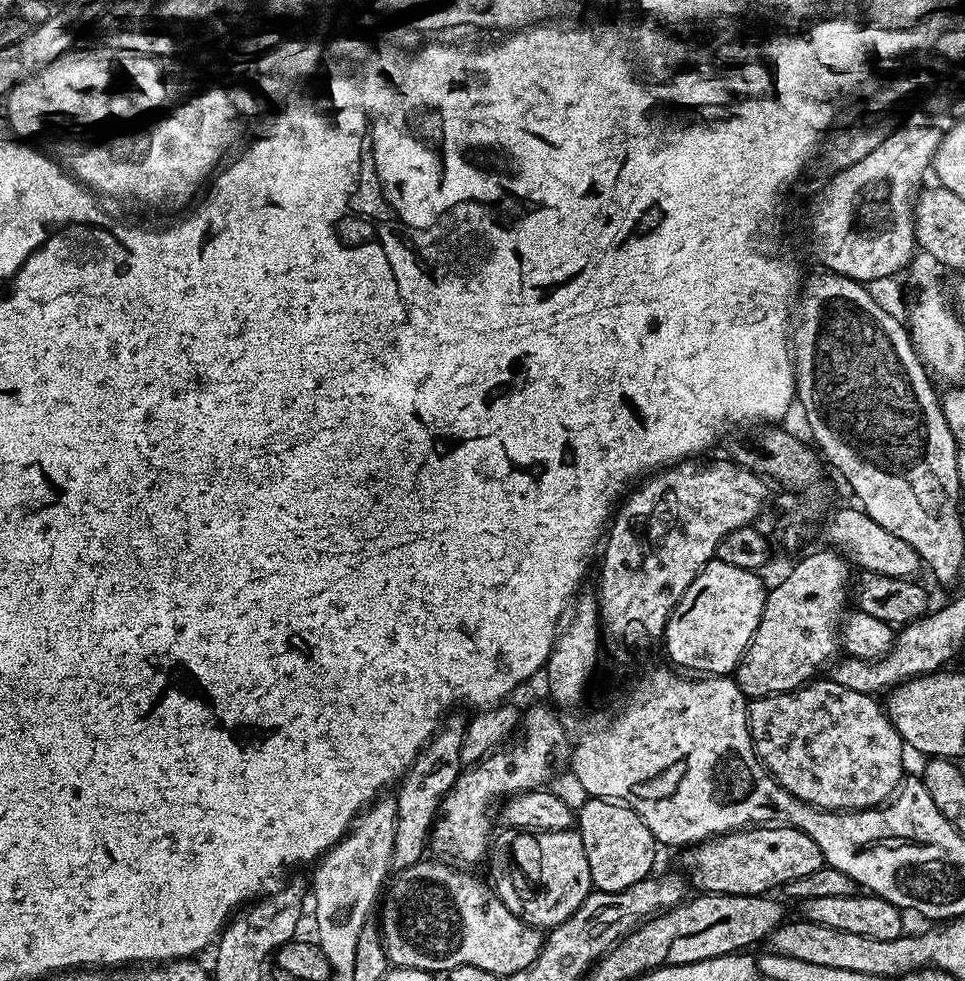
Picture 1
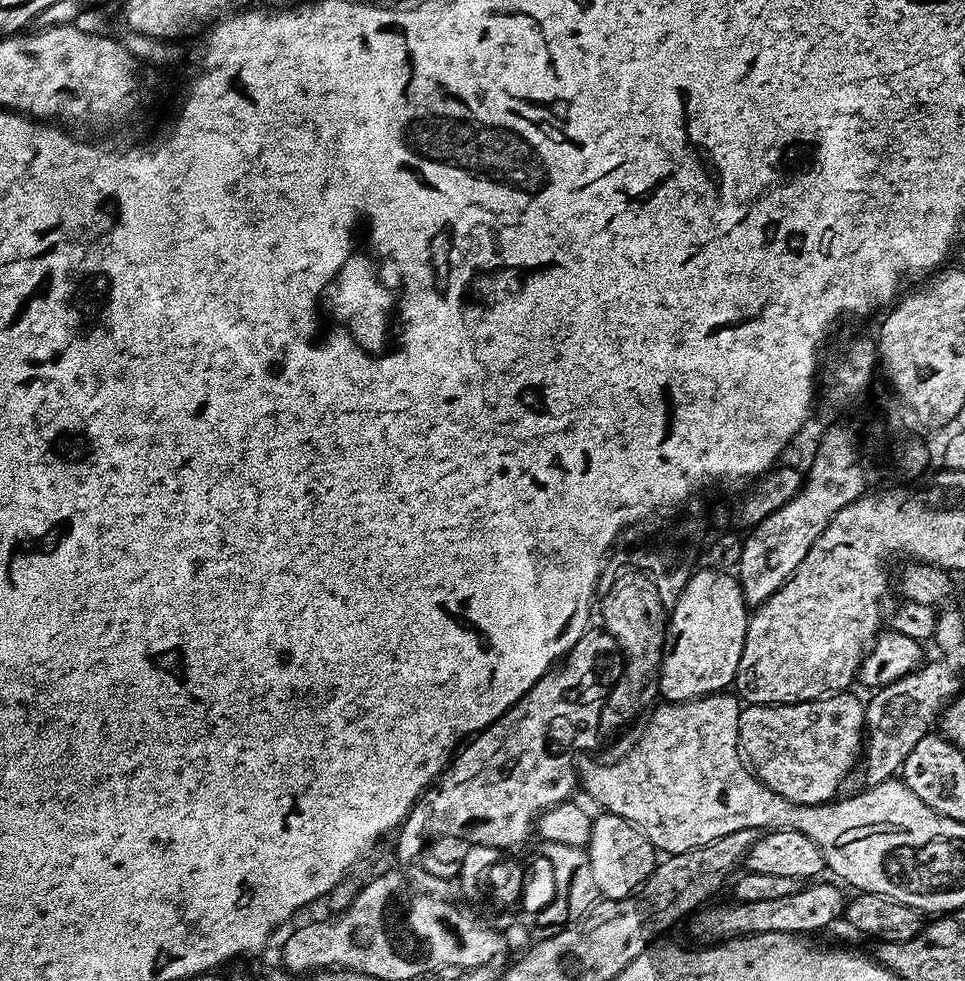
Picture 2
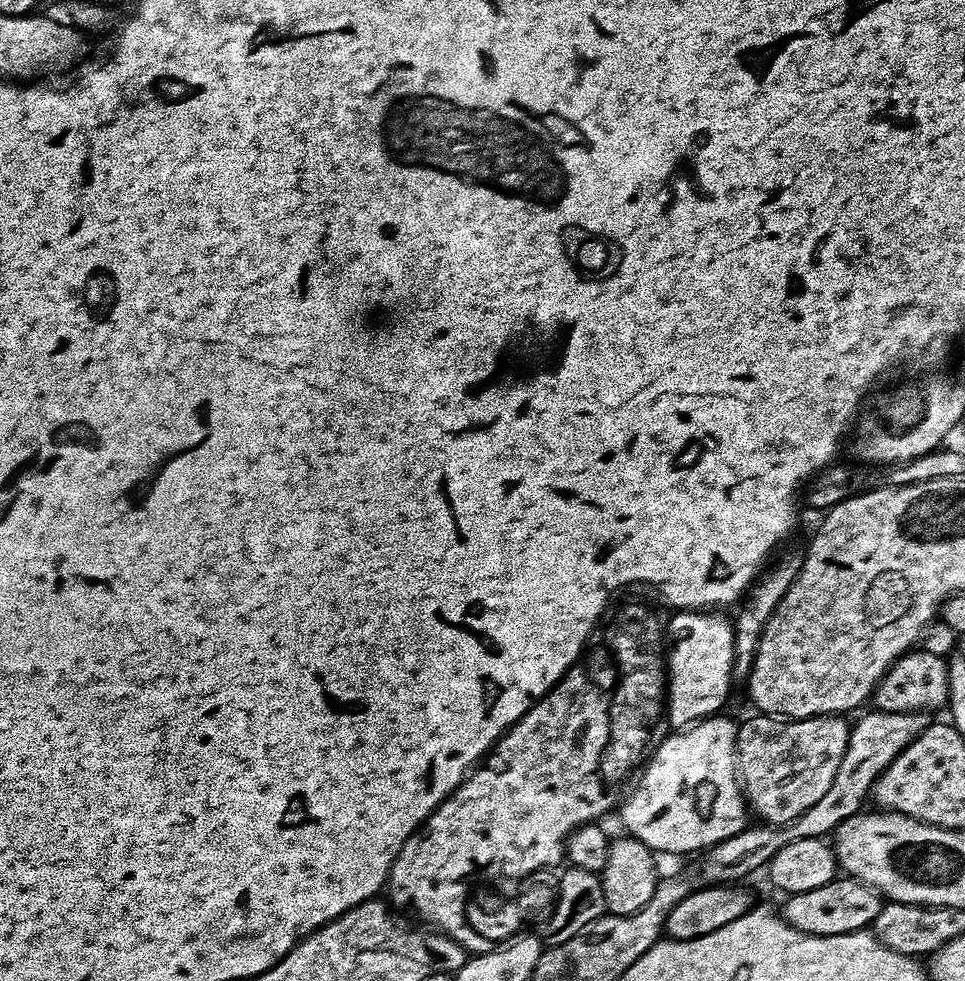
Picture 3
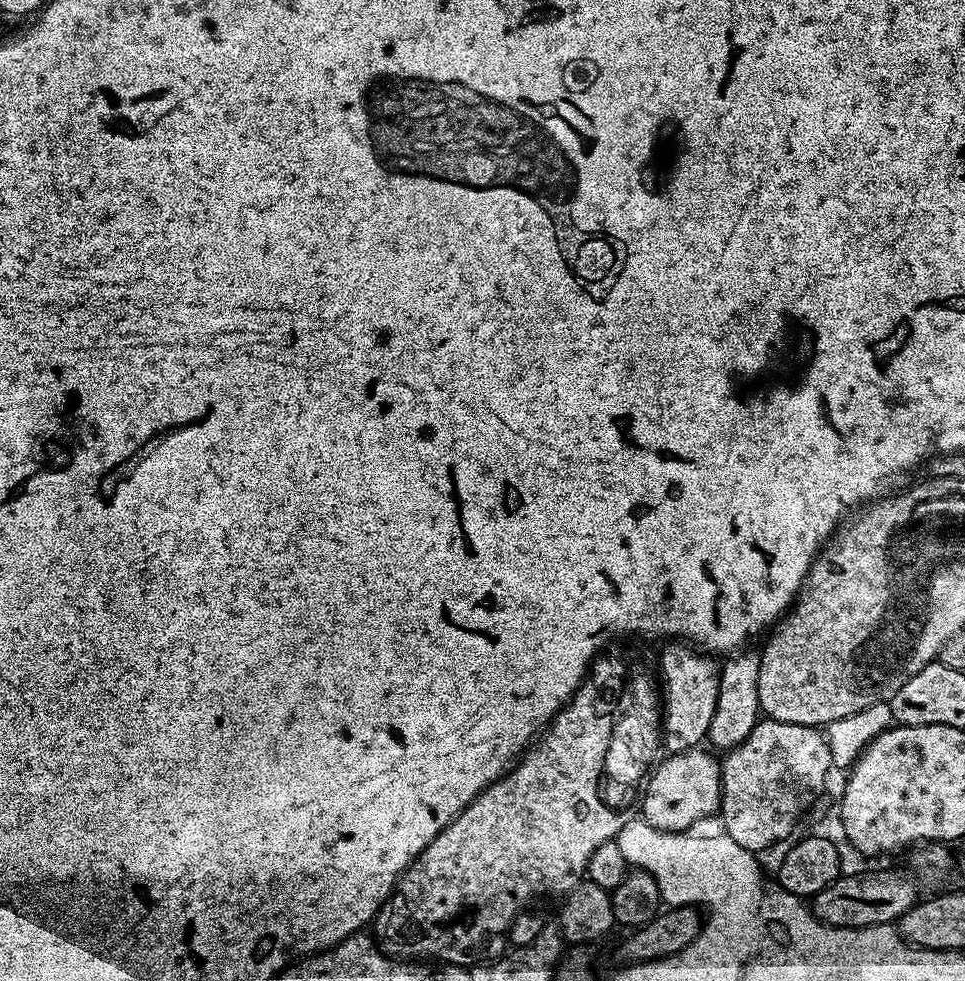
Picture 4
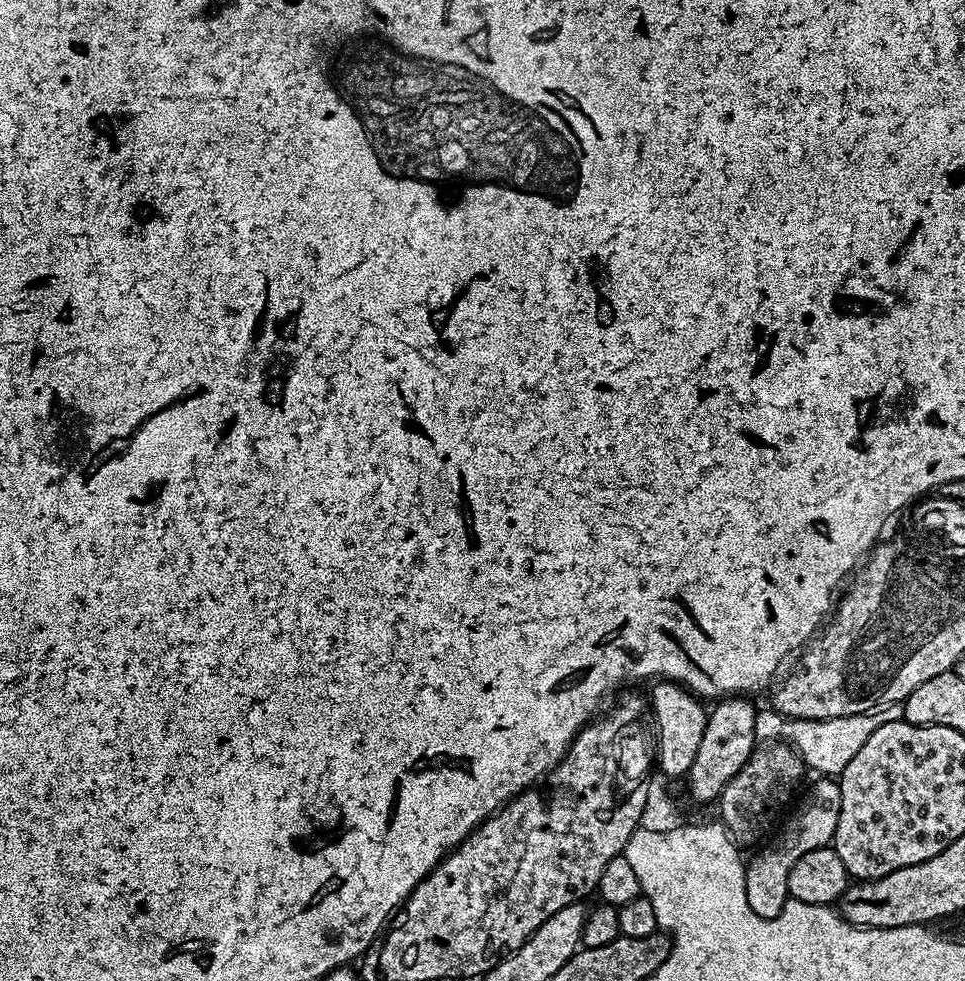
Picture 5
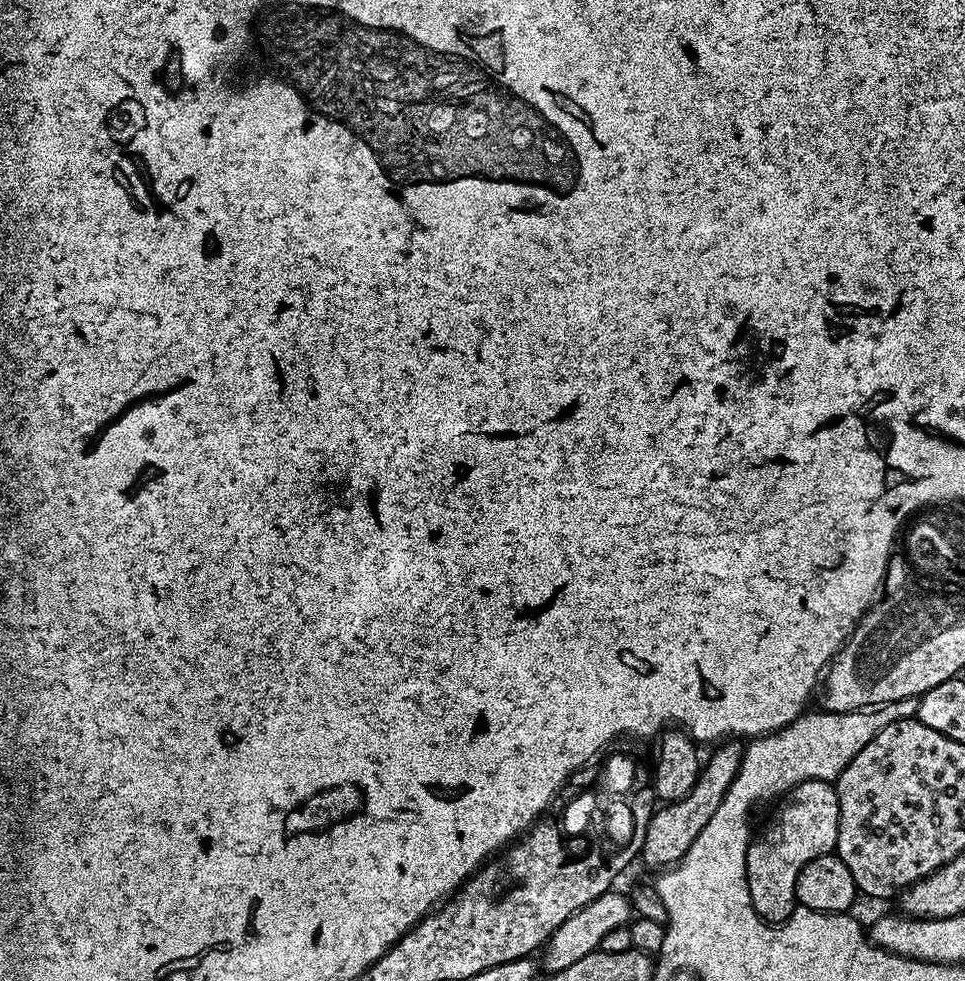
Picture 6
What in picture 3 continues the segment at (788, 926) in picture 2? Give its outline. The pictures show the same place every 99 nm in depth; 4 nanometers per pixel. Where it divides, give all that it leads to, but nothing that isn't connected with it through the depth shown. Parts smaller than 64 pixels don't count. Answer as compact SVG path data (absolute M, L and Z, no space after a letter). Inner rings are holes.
M837 878L814 890L793 892L785 900L788 901L784 908L782 907L784 921L806 934L815 936L837 936L867 929L878 916L882 903L882 897L875 888L851 878Z

